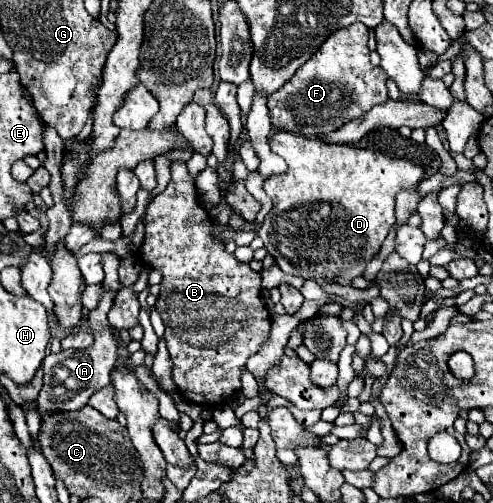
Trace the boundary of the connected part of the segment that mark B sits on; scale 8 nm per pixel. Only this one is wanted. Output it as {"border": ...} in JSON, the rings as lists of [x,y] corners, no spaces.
{"border":[[[177,159],[171,161],[171,181],[169,181],[167,189],[159,197],[155,197],[155,201],[149,203],[149,207],[147,207],[147,213],[145,213],[145,241],[139,247],[139,253],[137,255],[139,255],[139,259],[145,265],[149,265],[149,267],[153,267],[153,269],[157,269],[157,271],[163,273],[163,283],[161,283],[163,287],[161,287],[161,293],[157,297],[157,305],[155,307],[157,307],[157,311],[159,311],[163,323],[165,323],[165,339],[167,339],[169,357],[171,357],[171,377],[173,377],[175,385],[179,387],[179,391],[191,403],[197,403],[197,405],[203,405],[203,407],[223,405],[223,403],[227,403],[227,399],[231,399],[241,389],[241,369],[245,367],[247,359],[251,355],[255,355],[257,349],[265,343],[265,339],[269,337],[269,329],[271,329],[271,315],[269,315],[269,311],[267,311],[267,307],[265,307],[265,303],[261,299],[261,275],[255,273],[255,271],[251,271],[249,265],[241,265],[231,253],[227,253],[225,251],[225,245],[221,241],[217,241],[211,235],[211,231],[213,231],[213,221],[207,217],[205,209],[201,207],[201,203],[197,199],[195,181],[191,179],[191,175],[187,171],[185,161],[177,161]]]}

